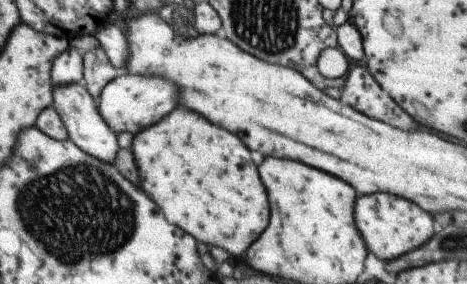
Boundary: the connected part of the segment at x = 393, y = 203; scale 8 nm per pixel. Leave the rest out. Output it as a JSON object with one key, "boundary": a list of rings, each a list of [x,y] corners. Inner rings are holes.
{"boundary":[[[372,193],[356,199],[354,223],[364,241],[366,251],[376,255],[378,259],[396,259],[402,253],[420,247],[432,235],[432,217],[426,211],[406,199],[386,193]]]}

